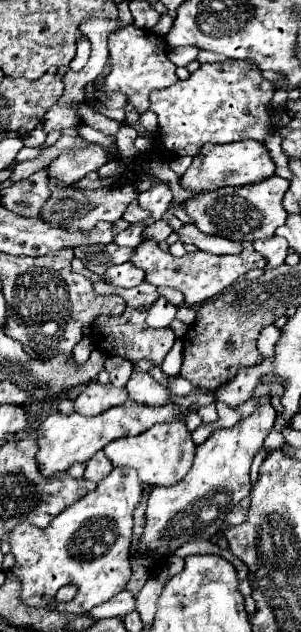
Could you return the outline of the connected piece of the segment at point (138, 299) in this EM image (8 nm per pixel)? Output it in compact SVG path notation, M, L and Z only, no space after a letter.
M78 258L72 260L72 270L74 270L74 272L80 272L80 274L86 276L86 278L90 278L90 282L92 282L92 286L94 286L94 290L96 290L98 294L104 294L104 292L108 292L108 294L118 294L118 296L124 296L124 300L126 300L126 310L124 310L124 314L120 314L120 316L116 316L116 318L112 318L112 316L100 316L100 318L94 322L94 328L92 328L92 342L94 342L94 348L102 350L102 352L108 354L108 356L122 356L122 358L128 358L130 362L138 362L138 360L142 360L142 358L150 358L150 360L154 360L156 364L162 364L162 360L164 360L164 356L170 352L170 348L172 348L176 336L174 336L172 328L154 330L154 328L146 326L146 322L144 322L144 320L146 320L146 314L148 314L148 310L150 310L150 306L160 298L158 290L156 290L152 284L148 284L148 282L142 282L142 284L138 284L136 288L130 288L130 290L106 286L106 284L102 282L102 278L100 278L98 274L90 272Z

